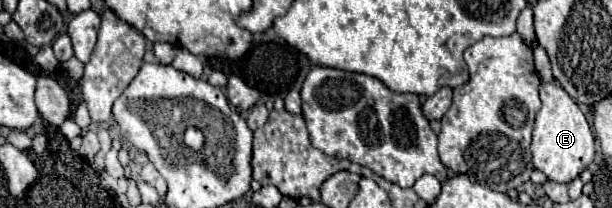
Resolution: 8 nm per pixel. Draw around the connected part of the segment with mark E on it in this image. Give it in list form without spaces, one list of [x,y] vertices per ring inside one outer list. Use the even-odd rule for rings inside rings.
[[[540,83],[540,101],[542,109],[536,113],[534,119],[532,165],[550,181],[570,183],[594,159],[594,137],[590,125],[576,101],[558,83]]]

